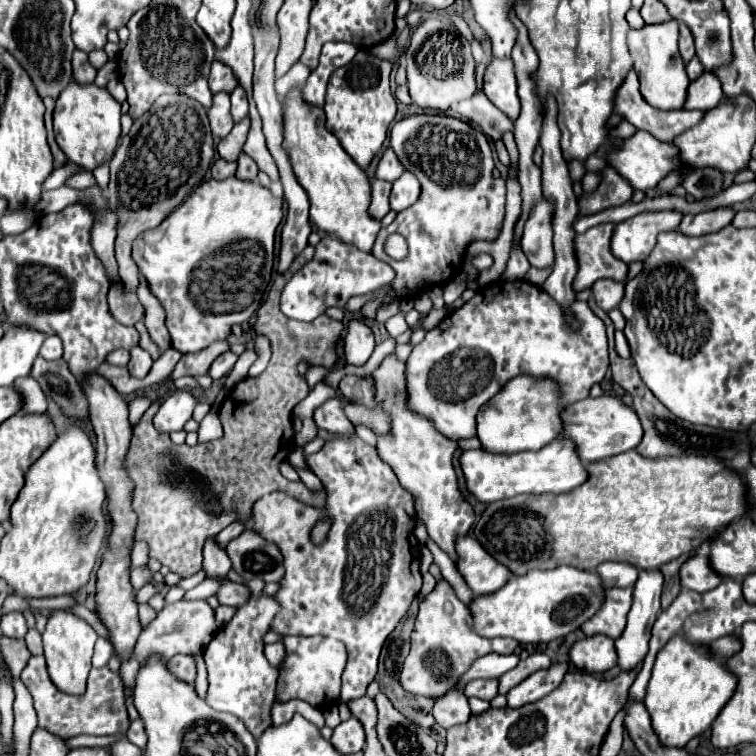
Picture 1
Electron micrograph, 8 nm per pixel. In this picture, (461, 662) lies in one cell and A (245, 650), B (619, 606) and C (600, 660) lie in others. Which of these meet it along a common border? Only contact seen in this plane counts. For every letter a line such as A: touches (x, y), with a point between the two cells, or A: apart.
A: apart
B: apart
C: apart

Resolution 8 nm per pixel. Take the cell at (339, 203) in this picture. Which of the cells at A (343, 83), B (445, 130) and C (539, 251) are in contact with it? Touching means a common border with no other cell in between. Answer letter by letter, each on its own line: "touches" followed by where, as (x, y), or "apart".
A: touches (339, 141)
B: touches (375, 239)
C: apart

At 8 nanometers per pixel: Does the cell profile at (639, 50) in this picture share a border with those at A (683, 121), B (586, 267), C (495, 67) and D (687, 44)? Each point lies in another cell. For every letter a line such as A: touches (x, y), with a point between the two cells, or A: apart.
A: touches (645, 99)
B: apart
C: apart
D: touches (678, 44)

